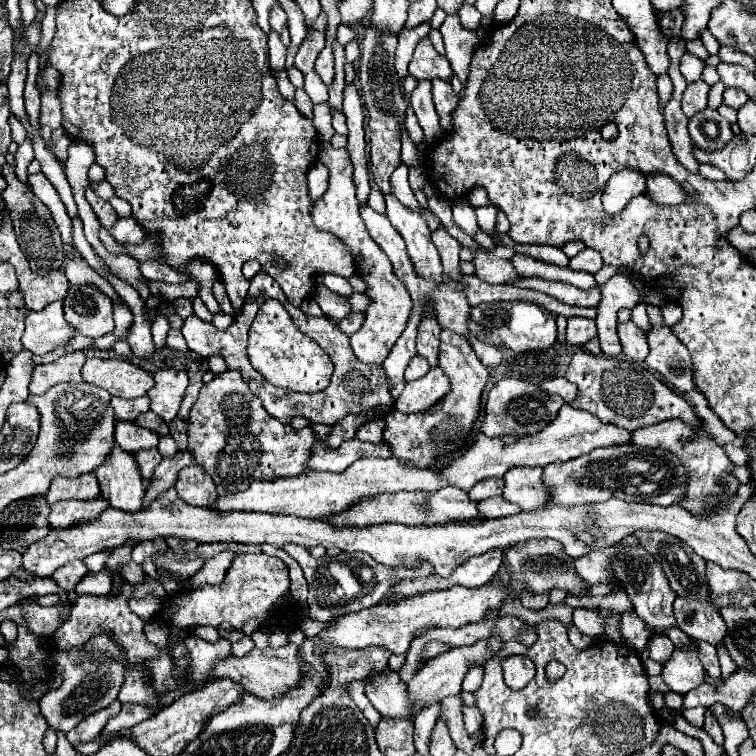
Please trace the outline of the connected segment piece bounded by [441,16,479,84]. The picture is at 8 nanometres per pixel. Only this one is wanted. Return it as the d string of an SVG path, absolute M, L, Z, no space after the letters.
M447 16L445 22L441 24L441 34L445 42L445 56L451 62L453 72L461 78L465 84L467 74L469 74L469 62L479 46L479 38L475 32L463 28L457 20L457 16Z

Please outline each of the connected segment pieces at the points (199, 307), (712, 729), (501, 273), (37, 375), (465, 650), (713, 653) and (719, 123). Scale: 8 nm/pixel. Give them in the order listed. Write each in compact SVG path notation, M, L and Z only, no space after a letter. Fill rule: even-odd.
M197 297L192 300L194 314L205 322L212 323L213 315L207 310L202 300Z
M711 712L705 714L705 726L703 726L703 730L705 730L719 746L723 744L723 732L721 732L721 728L719 728L719 724L717 724L717 720L713 718Z
M501 244L487 252L485 250L475 252L475 258L473 258L475 274L489 284L515 284L519 276L511 264L511 258L514 255L515 251L512 248Z
M83 350L69 352L55 362L49 364L37 364L33 370L33 380L29 384L31 394L43 394L47 392L53 384L59 382L81 382L81 368L85 364L87 356Z
M491 636L485 640L475 642L473 646L461 646L461 648L453 648L451 652L443 652L443 656L435 656L435 660L427 662L425 668L421 668L415 678L407 684L409 686L409 694L419 700L421 708L427 706L431 700L443 700L447 696L457 696L461 692L461 682L467 676L471 666L483 666L487 662L487 658L493 656L495 650L501 650L503 642L499 640L499 636Z
M699 640L697 642L697 650L699 650L699 660L701 660L703 668L707 668L709 676L719 678L721 676L721 668L719 668L719 660L717 660L717 648Z
M709 108L689 120L689 134L693 142L705 152L715 152L733 138L731 124L717 110Z

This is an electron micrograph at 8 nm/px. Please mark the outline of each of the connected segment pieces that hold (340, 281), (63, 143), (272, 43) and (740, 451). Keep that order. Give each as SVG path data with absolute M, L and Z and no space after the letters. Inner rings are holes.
M325 274L325 276L323 276L323 284L325 284L329 290L337 292L339 296L349 296L349 294L353 292L353 290L351 290L351 286L347 284L347 278L343 278L343 276Z
M59 128L59 130L55 130L53 132L53 148L55 148L55 152L57 152L57 158L61 160L65 160L67 158L67 148L69 148L69 144L71 144L71 138L69 138L69 134L63 130L63 128Z
M271 32L269 34L269 56L271 56L271 68L273 70L285 70L287 48L279 40L279 34L277 32Z
M727 444L727 446L725 446L725 452L727 452L729 460L731 460L733 464L737 464L737 466L743 466L743 464L749 462L749 454L745 452L745 448L739 448L739 446L731 446L731 444Z

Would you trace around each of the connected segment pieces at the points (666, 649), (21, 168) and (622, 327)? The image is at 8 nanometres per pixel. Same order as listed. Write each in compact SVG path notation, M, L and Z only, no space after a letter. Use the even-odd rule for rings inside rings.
M663 634L661 636L653 636L647 646L649 646L649 658L659 662L659 664L665 664L671 658L671 654L675 652L673 642Z
M25 138L25 142L19 146L19 150L15 154L15 172L17 172L19 178L25 180L25 184L29 184L27 182L27 176L29 176L27 166L29 166L29 162L33 158L35 158L35 154L33 154L33 140L31 138Z
M633 320L621 322L617 326L617 330L619 330L619 340L621 340L621 346L623 346L623 352L631 360L645 360L645 356L649 354L645 332Z

